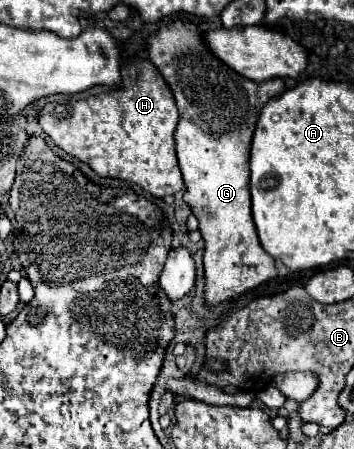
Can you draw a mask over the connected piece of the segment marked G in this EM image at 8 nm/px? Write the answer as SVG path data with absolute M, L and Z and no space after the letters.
M172 21L170 25L158 29L156 33L148 35L146 39L146 53L148 59L158 67L166 83L170 85L178 111L180 121L174 133L176 139L176 153L180 171L186 183L184 201L190 205L192 213L200 221L200 233L204 239L204 271L206 271L206 301L216 305L228 299L234 299L242 295L248 289L258 287L260 283L274 279L278 275L274 259L260 247L256 227L252 221L250 211L250 169L248 169L248 153L250 153L250 141L254 133L256 119L260 115L262 105L282 93L284 79L272 79L272 81L250 81L242 75L238 75L234 69L224 65L214 53L210 53L204 33L198 25L186 23L186 21Z

